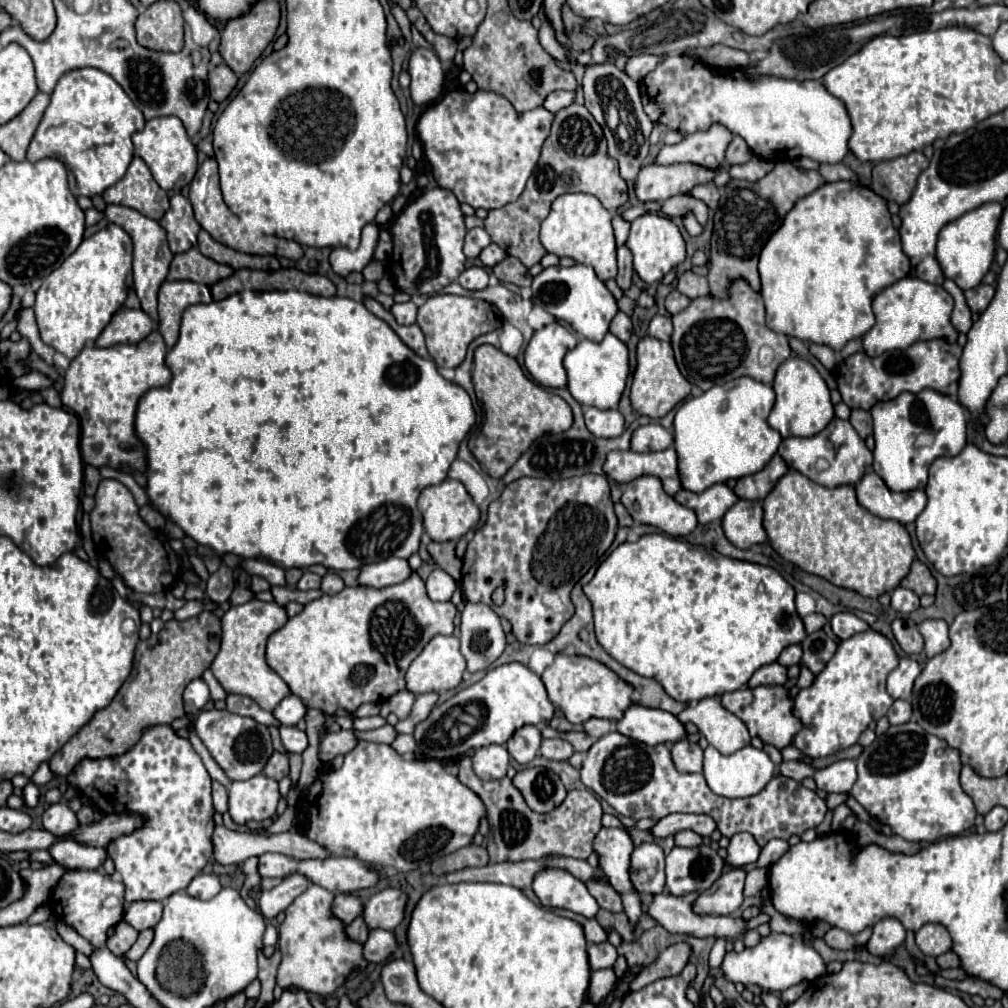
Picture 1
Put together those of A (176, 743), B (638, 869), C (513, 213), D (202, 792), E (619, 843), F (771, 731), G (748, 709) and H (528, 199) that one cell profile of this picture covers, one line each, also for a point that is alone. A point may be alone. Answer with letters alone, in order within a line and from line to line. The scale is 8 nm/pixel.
A D
B
C H
E
F G

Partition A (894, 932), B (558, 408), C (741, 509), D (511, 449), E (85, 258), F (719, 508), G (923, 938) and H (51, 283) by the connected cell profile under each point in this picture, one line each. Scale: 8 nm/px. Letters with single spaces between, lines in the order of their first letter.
A
B D
C
E H
F
G

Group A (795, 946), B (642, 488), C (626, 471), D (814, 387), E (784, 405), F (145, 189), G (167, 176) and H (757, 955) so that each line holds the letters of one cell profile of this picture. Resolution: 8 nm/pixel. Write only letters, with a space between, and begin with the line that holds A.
A H
B
C
D E
F
G

